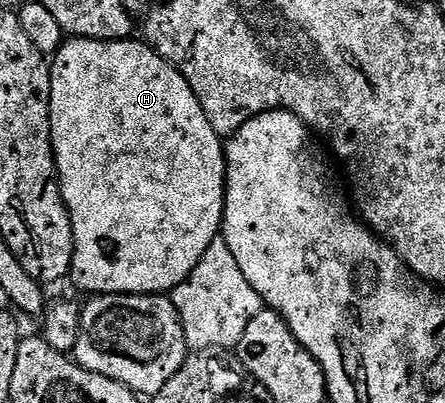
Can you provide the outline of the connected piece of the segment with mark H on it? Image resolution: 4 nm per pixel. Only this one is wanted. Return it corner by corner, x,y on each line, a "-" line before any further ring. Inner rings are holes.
69,38
62,43
59,51
55,53
51,60
51,106
49,107
49,127
53,130
53,157
57,160
57,175
61,181
61,193
65,196
65,205
69,207
69,213
73,219
73,233
75,234
75,251
73,251
73,271
72,279
77,279
77,284
83,291
89,292
93,296
155,296
158,294
172,293
174,288
179,287
183,281
192,274
195,266
199,266
199,262
203,258
203,254
207,254
211,242
215,242
217,236
222,235
223,225
225,223
225,144
222,137
217,135
215,129
211,126
211,122
207,118
207,114
203,110
203,106
199,102
199,98
195,94
195,90
191,90
191,86
187,82
187,78
173,64
169,64
164,60
154,48
149,47
148,43
142,42
140,39
130,38
127,40
78,40

